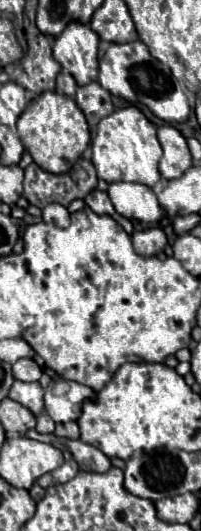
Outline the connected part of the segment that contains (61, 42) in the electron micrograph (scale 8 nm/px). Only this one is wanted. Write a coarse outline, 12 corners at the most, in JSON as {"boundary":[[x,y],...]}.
{"boundary":[[71,22],[53,56],[79,86],[97,80],[99,36]]}

